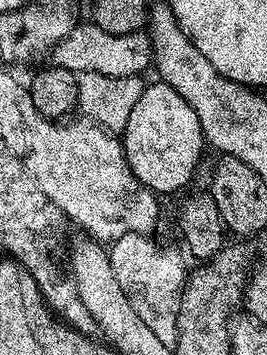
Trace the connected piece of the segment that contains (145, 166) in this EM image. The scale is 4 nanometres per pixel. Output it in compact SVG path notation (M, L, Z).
M163 82L149 83L142 90L142 98L134 105L130 119L122 133L122 143L126 162L138 178L151 192L176 192L192 180L196 167L200 164L200 151L206 148L202 126L198 114L168 84Z

